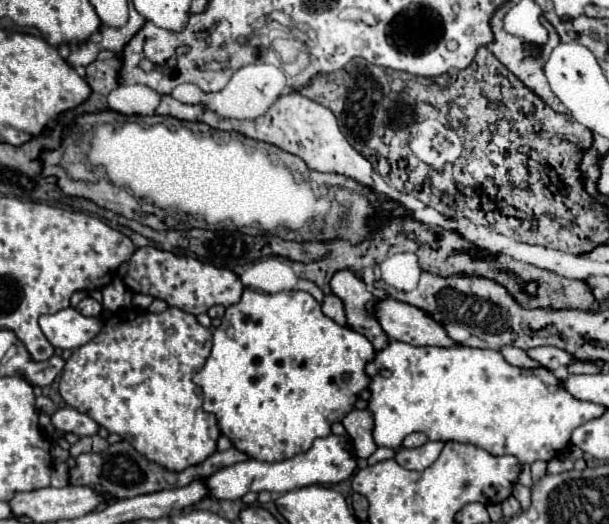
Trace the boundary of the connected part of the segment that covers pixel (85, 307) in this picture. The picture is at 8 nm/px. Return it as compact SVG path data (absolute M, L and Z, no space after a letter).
M92 297L82 299L76 309L78 309L82 315L86 315L86 317L98 317L98 315L102 313L102 305L100 305L96 299L92 299Z

